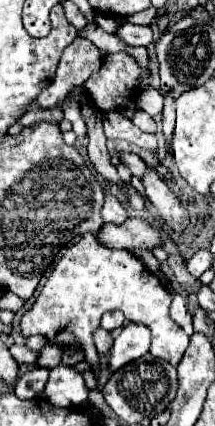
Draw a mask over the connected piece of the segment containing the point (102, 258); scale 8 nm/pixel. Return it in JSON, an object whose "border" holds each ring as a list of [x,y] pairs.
{"border":[[[84,234],[80,242],[72,244],[62,254],[44,288],[36,296],[36,302],[20,318],[20,334],[24,338],[42,336],[64,350],[82,350],[84,360],[90,364],[90,372],[98,378],[100,362],[92,338],[94,330],[100,326],[104,312],[122,310],[130,322],[146,324],[152,330],[150,354],[176,366],[188,348],[188,336],[170,318],[170,302],[170,292],[166,292],[160,280],[150,274],[132,254],[126,250],[108,250],[96,242],[94,234]]]}

